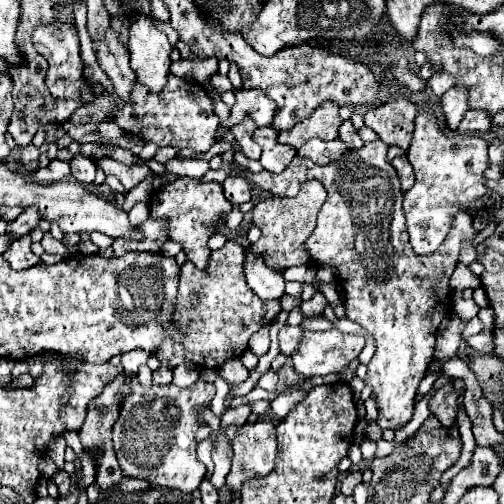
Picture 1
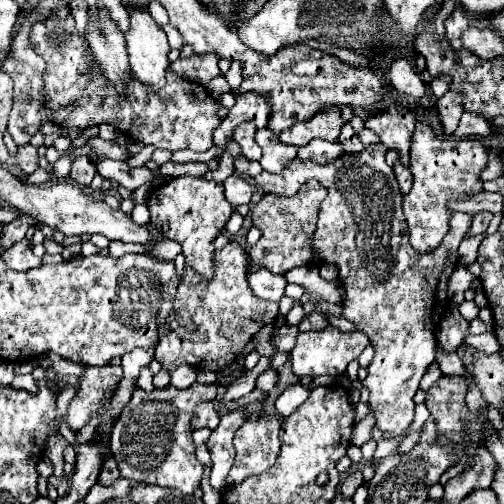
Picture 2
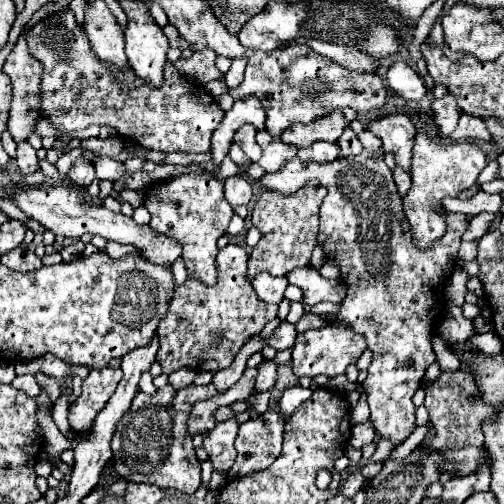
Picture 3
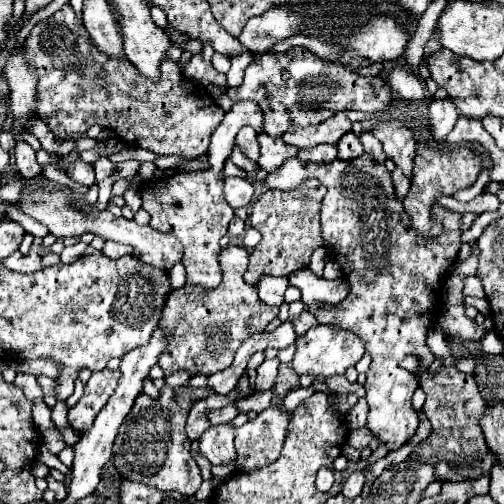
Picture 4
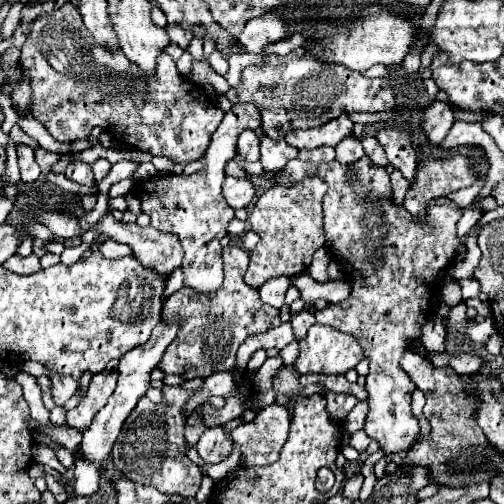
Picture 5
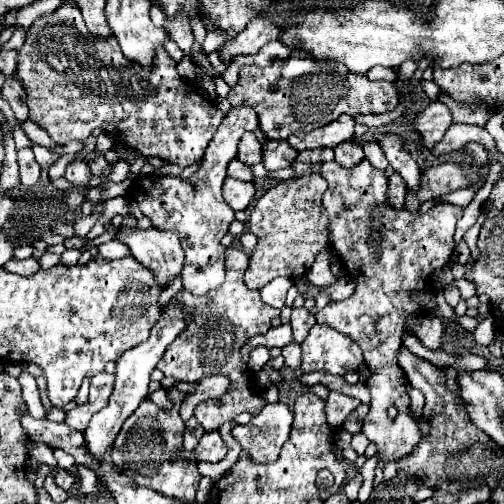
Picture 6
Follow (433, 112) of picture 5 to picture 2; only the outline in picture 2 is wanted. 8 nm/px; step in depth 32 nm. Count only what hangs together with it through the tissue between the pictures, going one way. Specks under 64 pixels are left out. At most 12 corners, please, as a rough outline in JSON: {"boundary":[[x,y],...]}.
{"boundary":[[448,90],[438,102],[444,132],[452,134],[464,114],[464,96]]}

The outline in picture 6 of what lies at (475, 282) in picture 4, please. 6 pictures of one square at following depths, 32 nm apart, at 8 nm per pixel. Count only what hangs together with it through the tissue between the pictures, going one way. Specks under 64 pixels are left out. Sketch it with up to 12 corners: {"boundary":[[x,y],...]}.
{"boundary":[[464,278],[452,285],[460,290],[465,300],[477,295],[474,283]]}

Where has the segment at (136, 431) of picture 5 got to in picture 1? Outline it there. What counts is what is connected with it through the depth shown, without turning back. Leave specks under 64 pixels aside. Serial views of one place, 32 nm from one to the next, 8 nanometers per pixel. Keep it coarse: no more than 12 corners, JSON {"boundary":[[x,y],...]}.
{"boundary":[[130,376],[114,450],[130,478],[192,492],[214,384]]}

